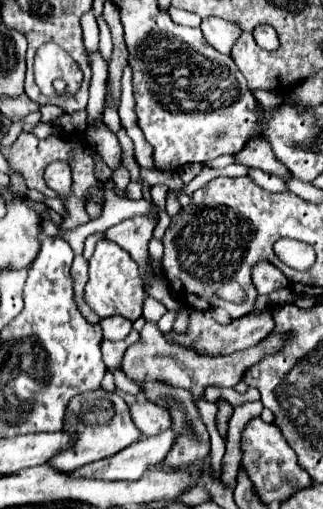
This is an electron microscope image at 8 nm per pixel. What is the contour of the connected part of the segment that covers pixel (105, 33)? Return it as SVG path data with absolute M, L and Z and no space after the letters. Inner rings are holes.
M102 17L98 19L98 25L100 25L100 53L102 53L104 61L110 63L110 59L112 59L112 39L110 39L110 31L108 31L108 25L104 23Z

